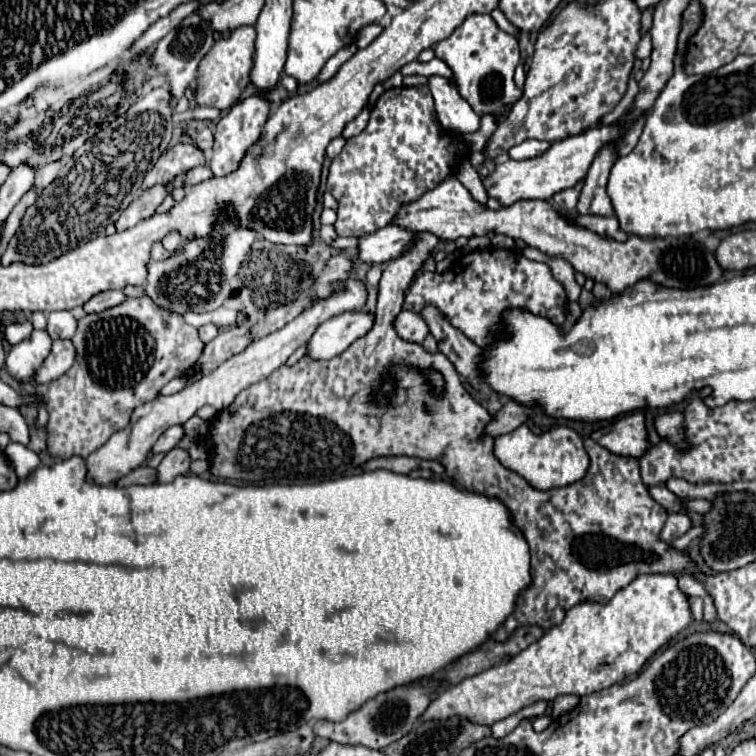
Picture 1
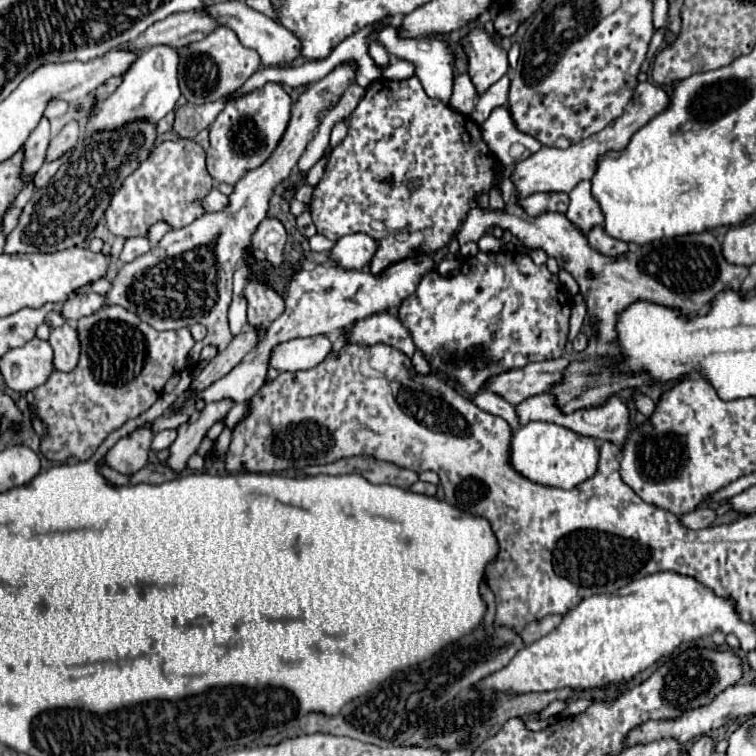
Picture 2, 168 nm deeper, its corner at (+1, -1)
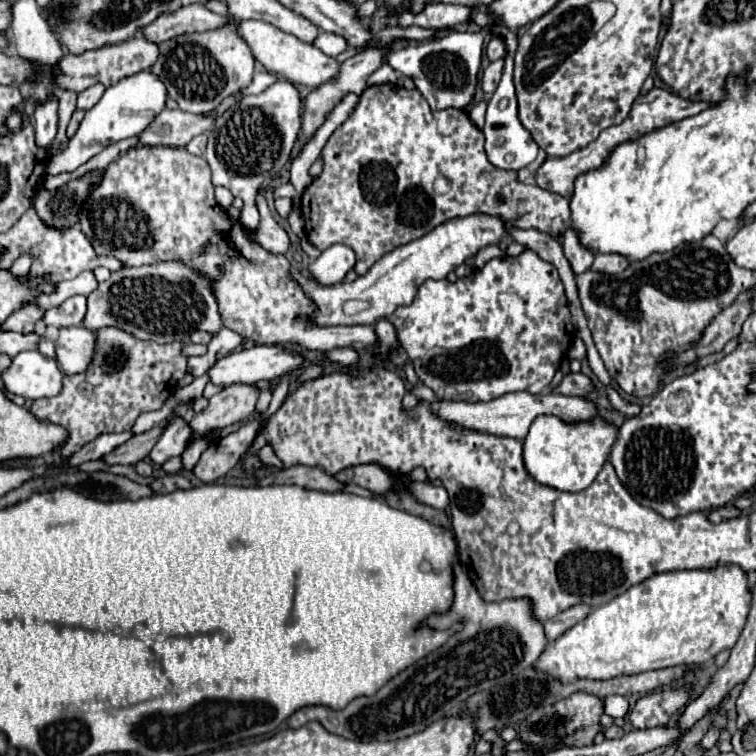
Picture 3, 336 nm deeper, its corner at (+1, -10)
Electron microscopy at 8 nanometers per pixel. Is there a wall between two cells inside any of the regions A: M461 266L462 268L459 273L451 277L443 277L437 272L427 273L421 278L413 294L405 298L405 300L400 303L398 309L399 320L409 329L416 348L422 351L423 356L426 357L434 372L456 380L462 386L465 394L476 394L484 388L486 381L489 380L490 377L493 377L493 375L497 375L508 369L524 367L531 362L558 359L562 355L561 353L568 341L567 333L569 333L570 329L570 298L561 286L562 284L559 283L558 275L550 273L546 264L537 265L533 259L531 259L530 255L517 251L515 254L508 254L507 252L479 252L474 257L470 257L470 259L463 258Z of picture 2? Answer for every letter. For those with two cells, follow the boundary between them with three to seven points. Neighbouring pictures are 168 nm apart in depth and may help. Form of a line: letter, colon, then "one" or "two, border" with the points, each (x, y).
A: one

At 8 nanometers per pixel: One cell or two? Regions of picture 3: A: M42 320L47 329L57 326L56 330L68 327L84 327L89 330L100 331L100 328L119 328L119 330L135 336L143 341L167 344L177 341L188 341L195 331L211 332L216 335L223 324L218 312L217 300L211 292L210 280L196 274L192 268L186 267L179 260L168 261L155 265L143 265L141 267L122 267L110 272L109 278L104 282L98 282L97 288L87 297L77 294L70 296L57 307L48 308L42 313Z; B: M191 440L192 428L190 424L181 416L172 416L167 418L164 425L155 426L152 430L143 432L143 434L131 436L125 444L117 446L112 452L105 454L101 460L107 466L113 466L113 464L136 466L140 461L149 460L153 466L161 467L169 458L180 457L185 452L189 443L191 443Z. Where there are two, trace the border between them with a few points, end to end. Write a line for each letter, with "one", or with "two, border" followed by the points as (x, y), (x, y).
A: two, border (86, 297), (85, 312), (81, 320), (82, 326)
B: two, border (162, 425), (160, 433), (148, 452), (148, 459)

